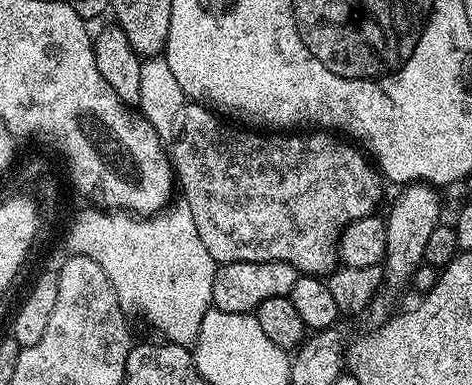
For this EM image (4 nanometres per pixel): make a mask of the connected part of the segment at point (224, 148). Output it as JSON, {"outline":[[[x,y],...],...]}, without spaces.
{"outline":[[[200,104],[186,105],[181,112],[179,129],[172,139],[171,165],[175,171],[175,182],[183,193],[183,200],[191,208],[191,216],[195,220],[195,228],[199,228],[199,240],[203,240],[203,248],[211,252],[213,261],[218,264],[226,262],[286,262],[301,274],[328,276],[338,269],[338,239],[342,230],[351,222],[372,215],[381,202],[382,175],[376,165],[356,145],[342,140],[329,132],[254,132],[249,128],[236,130],[228,126],[210,107]]]}

